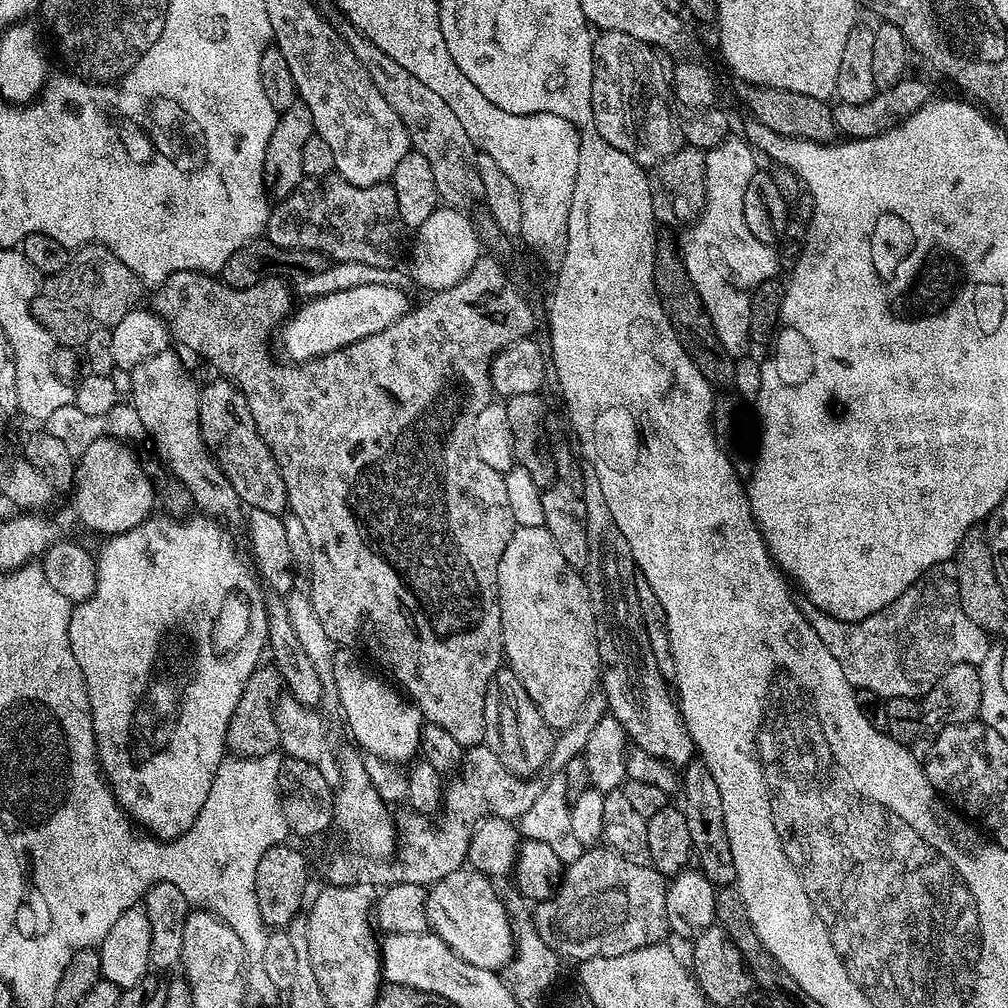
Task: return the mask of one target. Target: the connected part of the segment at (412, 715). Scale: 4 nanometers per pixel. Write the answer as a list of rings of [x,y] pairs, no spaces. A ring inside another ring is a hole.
[[[340,650],[337,653],[332,660],[332,680],[336,683],[336,696],[344,711],[344,720],[353,738],[361,744],[359,747],[365,753],[380,756],[399,766],[404,764],[403,760],[411,761],[411,756],[420,752],[420,732],[425,725],[420,709],[411,699],[401,695],[383,675],[367,672],[352,657],[355,655],[351,651]]]

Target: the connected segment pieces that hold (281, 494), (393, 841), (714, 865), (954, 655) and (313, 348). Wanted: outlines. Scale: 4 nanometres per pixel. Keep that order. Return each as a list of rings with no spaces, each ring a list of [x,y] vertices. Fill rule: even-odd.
[[[222,378],[222,396],[224,394],[226,394],[226,398],[222,398],[224,410],[222,410],[222,416],[220,416],[224,420],[214,422],[214,424],[222,424],[220,426],[220,438],[216,442],[204,440],[206,448],[224,471],[226,478],[230,480],[236,491],[238,486],[244,486],[244,490],[246,490],[246,482],[252,482],[252,478],[256,482],[260,470],[272,472],[272,480],[268,480],[270,500],[264,500],[264,504],[260,508],[275,516],[287,513],[289,511],[288,491],[282,482],[282,474],[278,470],[276,459],[273,458],[272,452],[266,446],[266,442],[256,431],[254,414],[250,414],[250,406],[246,402],[246,398],[236,389],[236,385],[231,380]],[[254,470],[258,470],[258,472],[254,474]],[[242,478],[244,478],[244,484],[242,482],[234,482],[235,480],[242,480]]]
[[[344,752],[340,756],[340,789],[337,787],[334,792],[332,819],[335,827],[340,827],[366,855],[388,858],[398,848],[396,821],[389,805],[371,784],[361,753],[356,752]]]
[[[694,758],[682,770],[682,811],[686,830],[690,830],[692,855],[698,871],[715,886],[732,886],[736,882],[734,854],[730,854],[730,838],[726,838],[726,822],[722,818],[722,800],[718,798],[718,782],[703,760]]]
[[[952,560],[922,573],[890,606],[861,620],[839,620],[808,604],[810,626],[826,650],[838,658],[842,674],[855,689],[872,691],[885,701],[912,702],[935,688],[938,678],[959,664],[983,665],[989,659],[989,633],[982,631],[962,610],[958,570]],[[864,636],[876,636],[864,640]]]
[[[386,285],[354,286],[350,290],[338,290],[334,294],[317,296],[295,309],[288,317],[279,333],[284,343],[284,352],[289,361],[303,362],[317,360],[319,356],[342,350],[370,334],[394,326],[410,310],[409,293],[403,288],[392,288]]]

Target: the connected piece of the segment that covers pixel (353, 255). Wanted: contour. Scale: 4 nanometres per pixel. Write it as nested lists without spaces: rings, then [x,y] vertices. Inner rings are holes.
[[[337,179],[335,183],[325,188],[312,188],[309,192],[297,191],[279,206],[273,207],[268,213],[267,240],[274,242],[274,246],[320,252],[332,262],[366,262],[366,266],[393,267],[400,256],[402,225],[398,214],[398,194],[391,183],[365,188],[348,184],[342,179]]]

